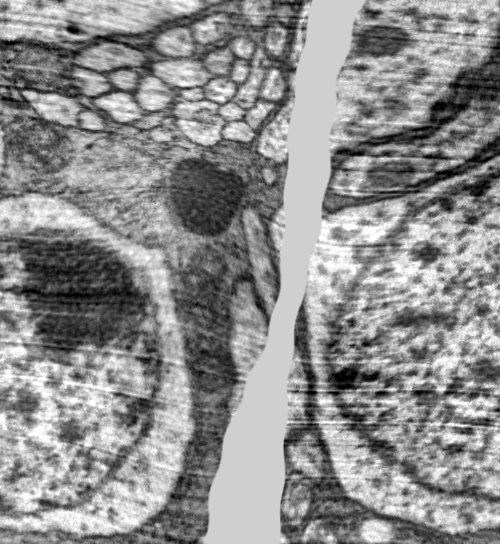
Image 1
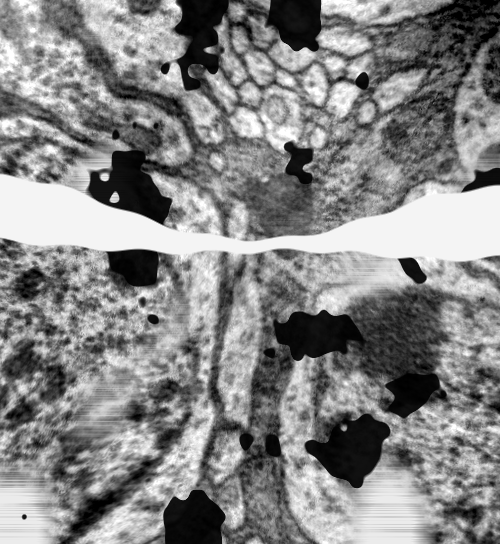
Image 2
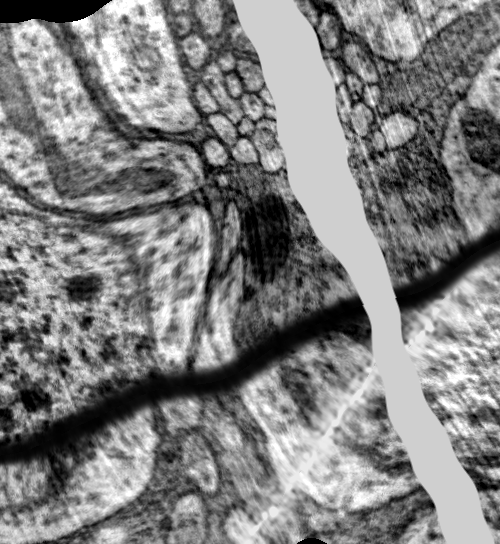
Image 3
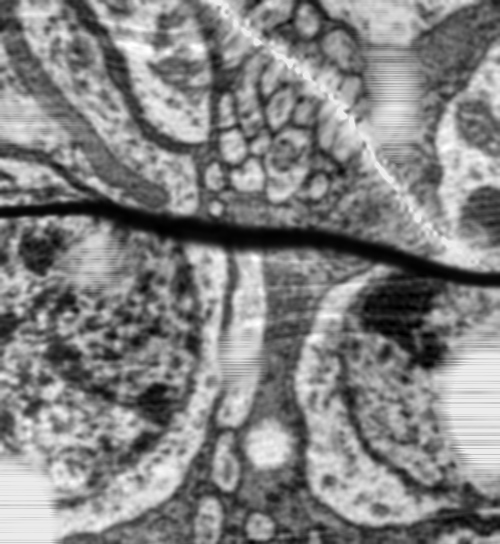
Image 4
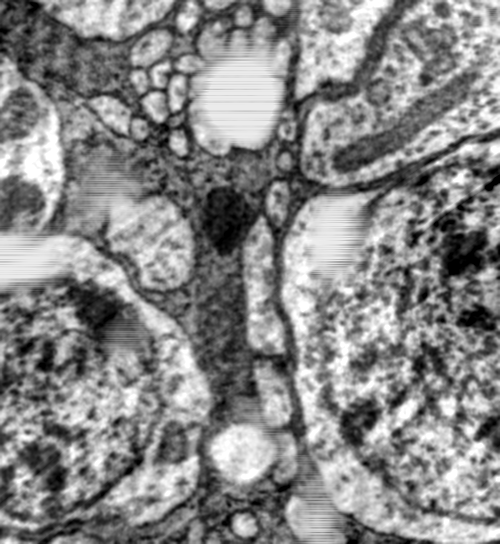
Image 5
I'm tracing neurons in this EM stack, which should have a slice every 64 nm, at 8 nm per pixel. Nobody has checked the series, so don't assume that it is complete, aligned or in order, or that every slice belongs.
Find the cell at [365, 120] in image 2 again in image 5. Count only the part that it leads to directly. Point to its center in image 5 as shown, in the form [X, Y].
[139, 131]

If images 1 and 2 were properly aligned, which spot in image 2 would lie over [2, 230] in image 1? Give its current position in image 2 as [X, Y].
[462, 283]

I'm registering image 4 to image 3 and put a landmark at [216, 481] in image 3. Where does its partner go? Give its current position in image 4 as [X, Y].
[238, 489]

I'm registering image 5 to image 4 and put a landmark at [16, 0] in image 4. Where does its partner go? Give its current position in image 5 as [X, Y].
[491, 2]

